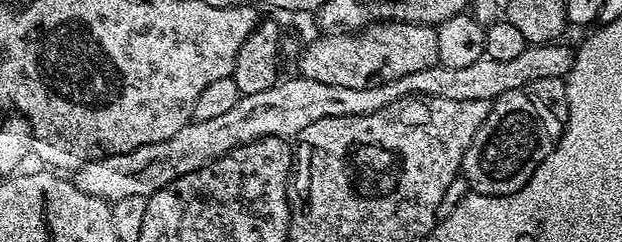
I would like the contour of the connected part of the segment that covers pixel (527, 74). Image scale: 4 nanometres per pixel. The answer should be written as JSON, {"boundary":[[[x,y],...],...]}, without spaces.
{"boundary":[[[563,44],[528,45],[527,49],[521,51],[521,55],[516,55],[514,59],[493,59],[484,55],[481,59],[477,59],[477,63],[469,63],[469,67],[445,67],[436,64],[425,71],[413,71],[413,75],[405,75],[396,81],[386,81],[384,85],[374,85],[364,89],[333,87],[329,83],[317,83],[308,77],[296,75],[292,81],[280,80],[279,84],[269,87],[269,91],[260,91],[257,95],[248,97],[240,96],[239,102],[226,115],[220,115],[217,119],[192,120],[190,125],[181,127],[181,131],[177,131],[177,135],[173,135],[161,143],[149,143],[121,155],[96,157],[94,161],[82,162],[73,173],[74,188],[85,191],[85,195],[101,197],[108,203],[114,203],[117,199],[126,199],[129,195],[141,195],[148,198],[161,187],[173,183],[173,179],[177,179],[181,175],[195,173],[206,165],[212,165],[215,160],[224,157],[229,150],[235,149],[238,145],[247,145],[250,141],[256,141],[262,137],[291,139],[294,133],[295,136],[302,135],[305,127],[309,127],[309,123],[317,123],[317,119],[365,115],[373,111],[381,111],[386,105],[392,105],[402,97],[416,95],[440,97],[441,99],[485,99],[492,102],[495,98],[505,95],[505,91],[525,87],[537,79],[566,78],[575,62],[576,50]]]}

